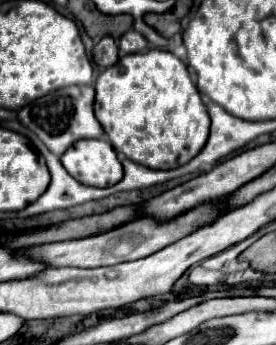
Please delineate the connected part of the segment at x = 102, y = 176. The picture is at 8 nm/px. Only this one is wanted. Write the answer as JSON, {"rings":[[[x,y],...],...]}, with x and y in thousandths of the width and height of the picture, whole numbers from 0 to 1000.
{"rings":[[[279,406],[221,452],[221,475],[272,522],[351,545],[409,539],[446,516],[446,481],[380,406]]]}

